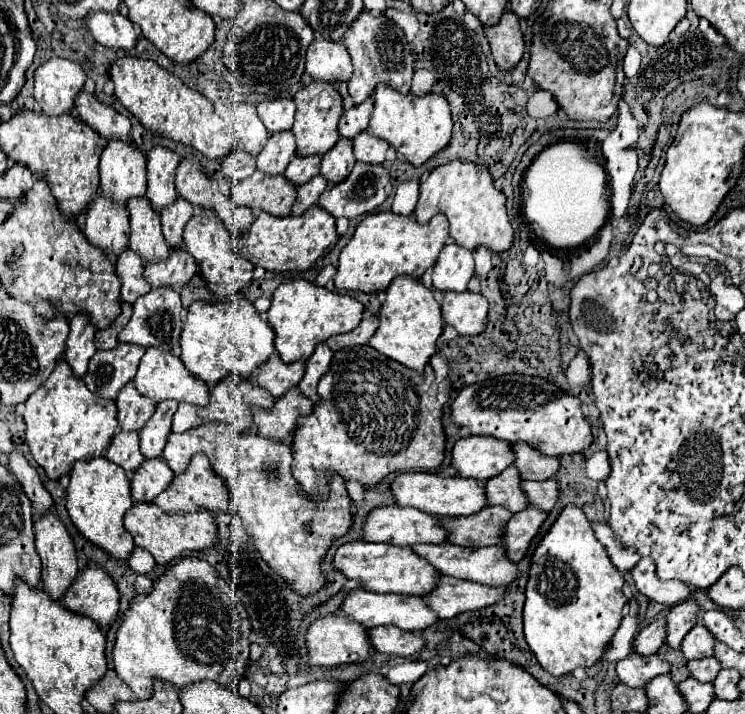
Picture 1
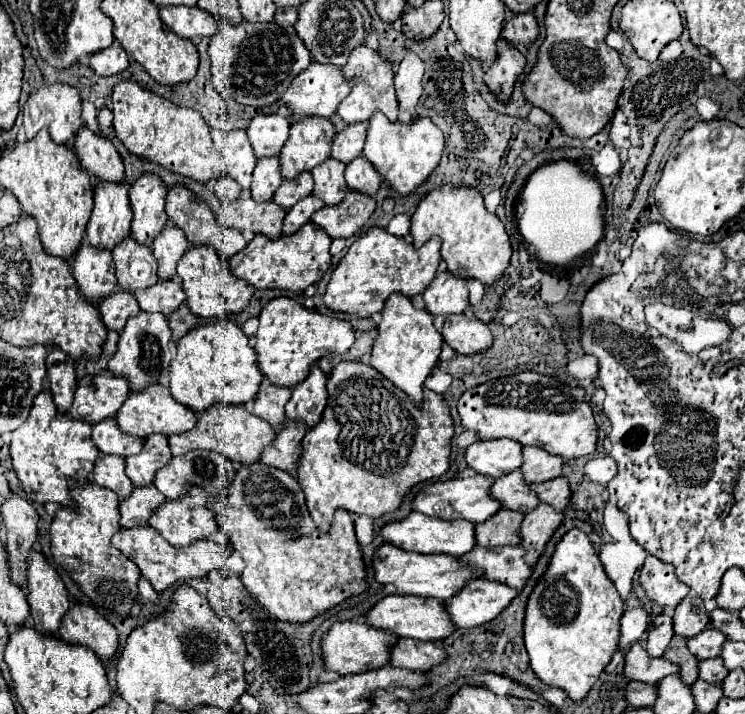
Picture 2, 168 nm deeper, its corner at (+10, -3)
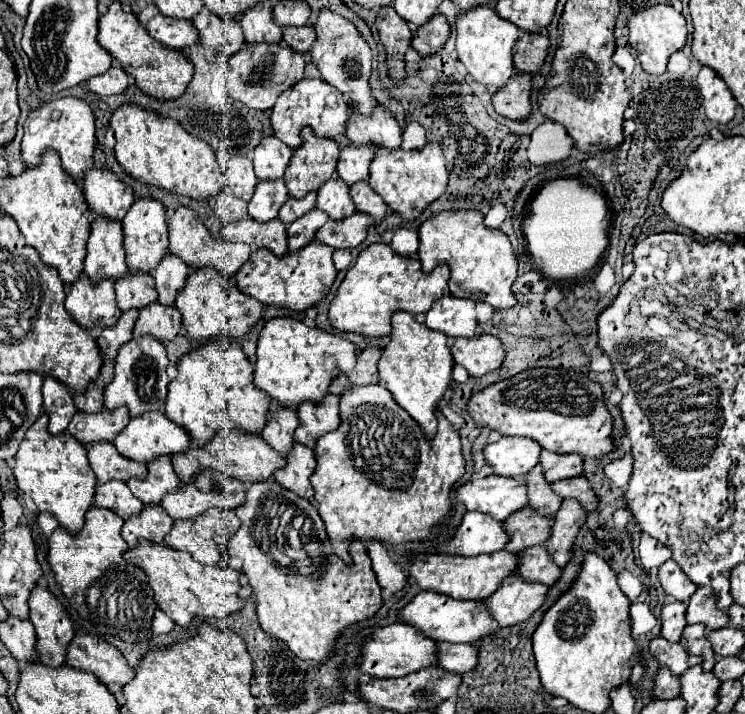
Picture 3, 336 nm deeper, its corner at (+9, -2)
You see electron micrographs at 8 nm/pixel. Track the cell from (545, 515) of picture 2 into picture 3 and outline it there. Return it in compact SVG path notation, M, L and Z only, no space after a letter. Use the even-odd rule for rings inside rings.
M565 499L561 509L557 511L553 523L553 535L545 547L553 555L555 563L559 563L561 567L565 567L571 561L573 543L585 519L587 519L587 511L575 499Z

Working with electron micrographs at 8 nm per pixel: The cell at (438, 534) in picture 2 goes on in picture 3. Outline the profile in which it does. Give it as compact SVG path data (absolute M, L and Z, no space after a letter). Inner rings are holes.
M465 513L463 523L457 527L451 541L439 545L443 553L455 555L481 555L505 549L509 543L509 533L503 527L503 521L491 519L483 513Z

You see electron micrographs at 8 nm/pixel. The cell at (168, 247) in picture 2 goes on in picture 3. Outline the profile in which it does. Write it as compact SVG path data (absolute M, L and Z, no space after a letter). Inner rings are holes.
M169 253L169 255L163 257L163 261L159 263L159 269L155 269L153 277L155 277L155 281L157 281L159 303L163 303L163 305L173 305L179 289L185 285L187 277L189 277L189 267L183 265L175 255Z

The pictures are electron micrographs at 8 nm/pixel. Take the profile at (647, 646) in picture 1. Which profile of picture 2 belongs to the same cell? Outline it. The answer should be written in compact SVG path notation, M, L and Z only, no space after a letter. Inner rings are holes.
M660 614L660 616L656 616L652 620L648 636L646 636L646 640L642 644L644 644L644 648L646 648L646 652L650 656L658 658L658 656L664 654L664 650L666 650L668 642L672 640L672 636L674 636L674 632L672 632L672 618L668 614Z

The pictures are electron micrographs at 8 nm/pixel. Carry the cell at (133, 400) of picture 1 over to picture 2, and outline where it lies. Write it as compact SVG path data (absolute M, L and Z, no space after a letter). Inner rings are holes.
M102 420L102 424L94 424L92 428L92 440L102 450L104 454L120 454L120 456L130 456L142 450L144 442L134 440L134 436L126 436L118 428L118 420Z

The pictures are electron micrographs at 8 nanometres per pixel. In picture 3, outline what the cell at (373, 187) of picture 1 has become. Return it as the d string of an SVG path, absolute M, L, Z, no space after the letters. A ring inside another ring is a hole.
M355 211L351 217L341 221L327 221L325 227L317 231L317 241L329 245L331 249L355 249L367 237L367 229L373 223L365 213Z

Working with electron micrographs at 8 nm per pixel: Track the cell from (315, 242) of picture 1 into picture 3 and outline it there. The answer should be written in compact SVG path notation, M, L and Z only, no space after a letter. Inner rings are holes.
M311 241L301 251L285 253L283 257L275 257L267 249L259 249L251 253L249 261L237 271L235 283L241 293L261 301L263 305L273 305L291 311L307 311L309 307L315 307L321 299L327 297L337 277L337 269L331 261L331 255L333 249L321 245L319 241Z

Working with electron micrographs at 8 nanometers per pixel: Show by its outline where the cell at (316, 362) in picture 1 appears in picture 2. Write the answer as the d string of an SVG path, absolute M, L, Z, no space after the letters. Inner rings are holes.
M318 364L310 368L310 376L292 388L292 398L286 404L286 416L296 422L304 422L314 426L322 418L322 410L326 406L326 374Z

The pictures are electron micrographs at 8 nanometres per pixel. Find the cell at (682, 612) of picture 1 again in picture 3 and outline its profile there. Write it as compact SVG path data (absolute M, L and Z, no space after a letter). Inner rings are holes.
M699 587L697 593L689 599L687 607L687 623L703 623L709 631L723 629L729 625L727 613L717 609L715 603L715 591L711 587Z

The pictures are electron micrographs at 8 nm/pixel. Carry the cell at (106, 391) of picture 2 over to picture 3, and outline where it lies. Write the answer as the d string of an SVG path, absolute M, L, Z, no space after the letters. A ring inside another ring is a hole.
M121 407L117 411L99 411L99 413L75 413L69 423L69 435L79 443L97 443L97 441L115 441L115 435L129 423L127 409Z

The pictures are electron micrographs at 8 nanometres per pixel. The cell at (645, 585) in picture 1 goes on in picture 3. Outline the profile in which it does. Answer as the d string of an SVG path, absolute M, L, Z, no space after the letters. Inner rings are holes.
M667 561L659 569L659 581L667 595L673 595L677 601L687 601L695 591L697 585L687 579L683 569L675 561Z

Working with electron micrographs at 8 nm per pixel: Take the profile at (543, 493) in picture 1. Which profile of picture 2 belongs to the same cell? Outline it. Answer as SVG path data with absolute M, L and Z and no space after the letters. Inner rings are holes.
M554 478L548 482L532 484L530 488L536 492L540 502L550 504L556 512L562 512L570 504L570 488L566 478Z

